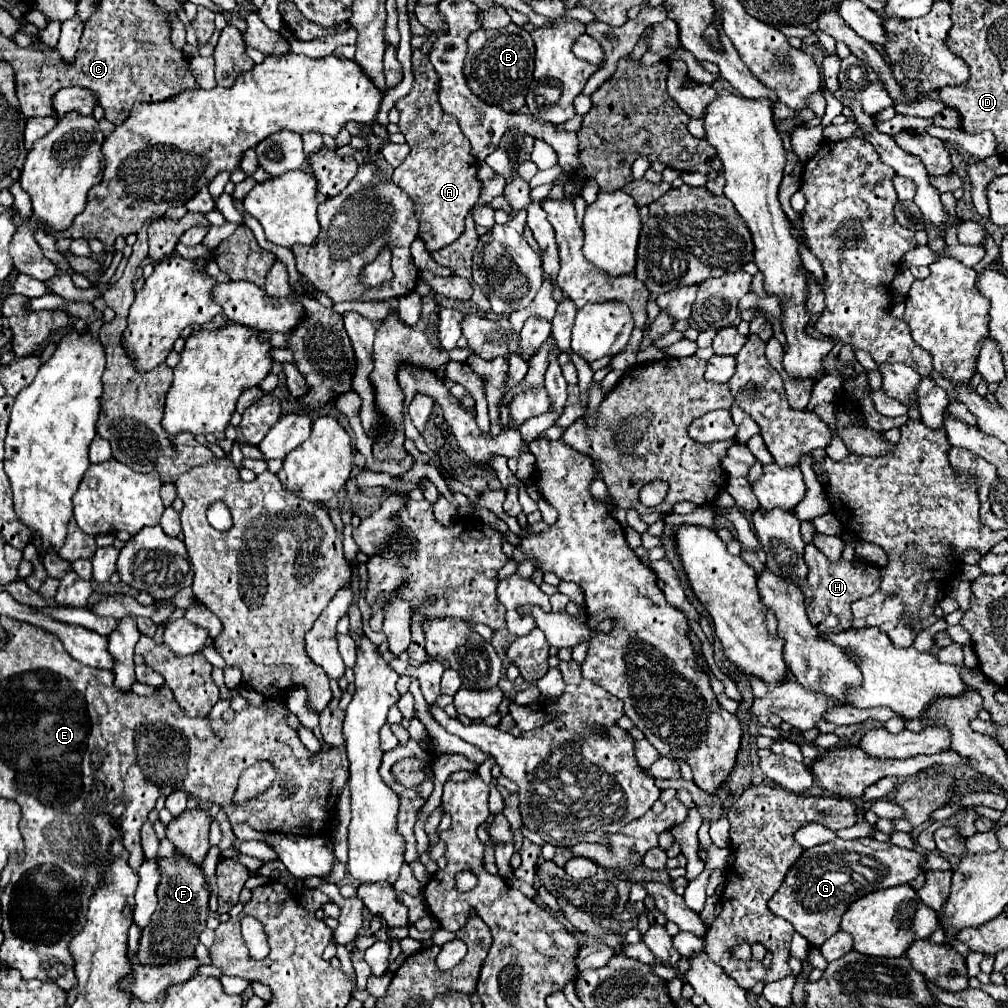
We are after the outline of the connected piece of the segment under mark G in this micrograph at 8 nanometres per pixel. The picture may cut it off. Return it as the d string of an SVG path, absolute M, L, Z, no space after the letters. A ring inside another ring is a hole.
M835 838L833 842L805 850L797 858L793 868L789 868L781 888L769 900L769 910L789 920L795 932L801 934L811 948L819 948L831 934L839 930L841 916L855 900L881 888L909 884L925 872L925 864L927 858L923 852L899 848L891 842L877 842L875 838ZM851 862L855 862L855 884L847 882L845 878L851 874Z

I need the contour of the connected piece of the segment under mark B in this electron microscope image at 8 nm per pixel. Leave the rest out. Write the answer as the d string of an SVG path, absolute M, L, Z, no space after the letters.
M509 24L499 30L479 28L469 36L469 50L465 58L465 78L471 90L489 104L499 104L507 112L519 112L525 104L525 92L533 78L535 46L527 30Z

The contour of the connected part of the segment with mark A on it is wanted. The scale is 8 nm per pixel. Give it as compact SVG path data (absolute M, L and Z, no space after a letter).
M421 48L413 50L411 56L411 64L413 64L413 74L415 74L415 82L411 92L397 100L395 108L401 114L399 120L399 130L405 136L407 144L411 146L409 156L405 158L405 162L395 168L393 172L393 182L413 200L415 204L415 216L419 220L419 238L425 242L427 250L441 250L449 244L453 244L465 230L465 216L469 214L471 206L479 200L479 178L477 178L477 170L479 170L479 160L473 156L471 148L469 148L469 140L465 140L457 120L453 120L453 116L445 114L439 106L439 76L433 68L433 64L429 62L429 54L423 54Z

